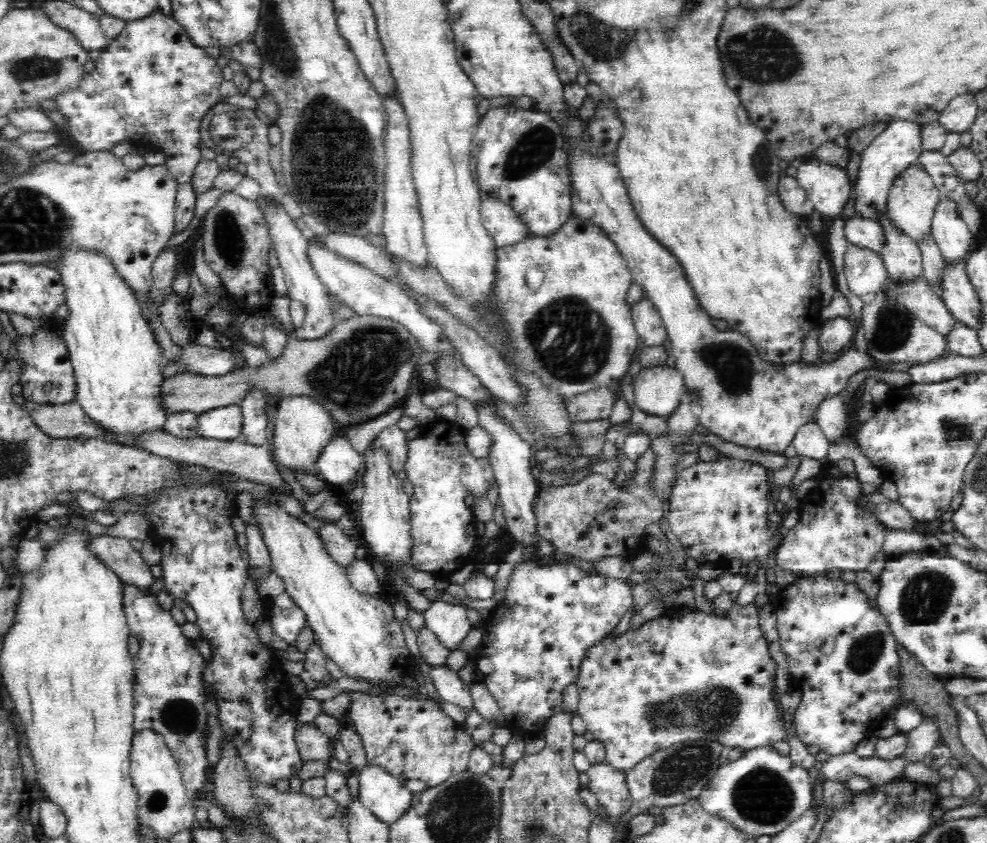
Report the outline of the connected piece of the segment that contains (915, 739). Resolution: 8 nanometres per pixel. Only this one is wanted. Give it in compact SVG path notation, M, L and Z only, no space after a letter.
M923 719L916 730L907 735L906 750L902 752L904 766L923 762L924 757L938 744L940 744L939 729L932 719Z

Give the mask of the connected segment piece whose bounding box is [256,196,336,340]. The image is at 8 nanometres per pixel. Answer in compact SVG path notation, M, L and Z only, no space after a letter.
M258 197L257 203L269 228L269 237L278 253L280 266L285 274L284 280L288 287L290 299L300 301L304 305L304 320L299 329L294 330L296 338L300 340L318 340L327 335L336 326L336 315L330 301L330 294L322 284L318 275L313 269L310 258L308 257L308 239L306 239L294 225L292 217L284 211L283 205L276 203L266 203L264 197Z

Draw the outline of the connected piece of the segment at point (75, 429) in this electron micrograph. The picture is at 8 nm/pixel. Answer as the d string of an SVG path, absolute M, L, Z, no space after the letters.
M24 399L22 405L34 422L44 429L44 434L52 438L87 438L100 439L100 429L84 414L80 403L75 400L68 404L38 404Z

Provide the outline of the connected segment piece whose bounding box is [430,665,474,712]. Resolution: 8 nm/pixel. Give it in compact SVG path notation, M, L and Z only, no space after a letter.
M444 665L432 668L430 676L432 676L434 686L436 686L441 698L446 702L460 706L466 712L474 709L469 685L462 683L462 679L458 677L456 671L452 671Z

